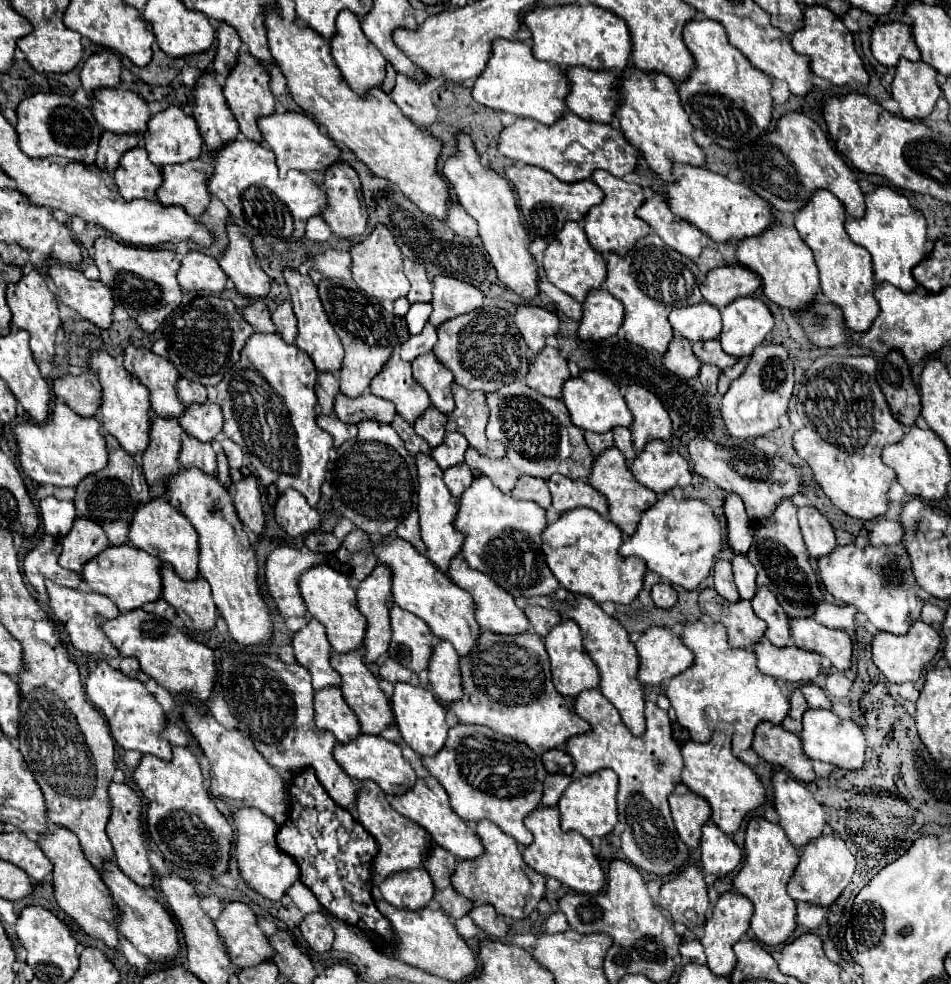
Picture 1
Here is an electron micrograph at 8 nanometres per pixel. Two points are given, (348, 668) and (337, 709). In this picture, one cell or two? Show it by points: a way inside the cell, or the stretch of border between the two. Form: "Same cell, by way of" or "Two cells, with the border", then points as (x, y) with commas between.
Two cells, with the border (340, 686), (345, 702), (349, 705), (349, 708), (351, 708), (351, 710), (355, 712), (357, 718), (359, 719), (359, 724), (362, 733)

